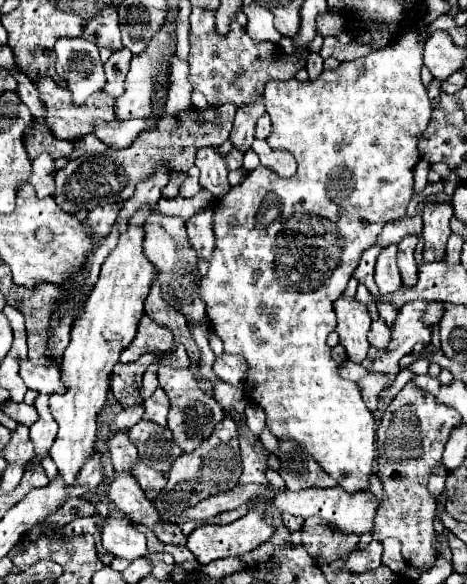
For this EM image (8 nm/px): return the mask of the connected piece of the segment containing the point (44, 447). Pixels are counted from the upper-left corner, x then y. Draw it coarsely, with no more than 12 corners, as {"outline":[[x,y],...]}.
{"outline":[[38,395],[38,421],[30,427],[36,455],[46,455],[58,425],[50,395]]}

